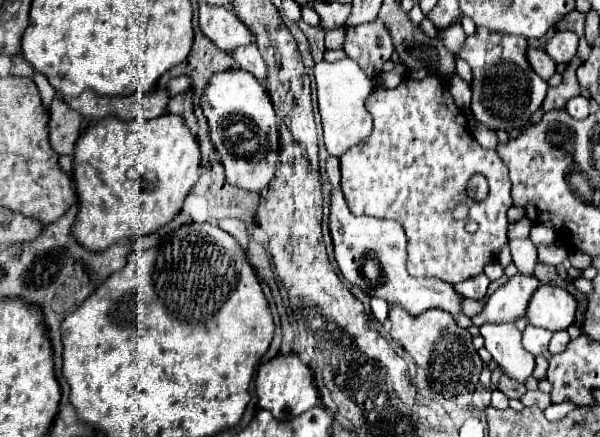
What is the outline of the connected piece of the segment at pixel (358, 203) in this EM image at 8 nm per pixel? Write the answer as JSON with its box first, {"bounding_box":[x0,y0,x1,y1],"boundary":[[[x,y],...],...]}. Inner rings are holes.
{"bounding_box":[341,76,513,284],"boundary":[[[435,76],[423,80],[403,78],[395,88],[377,86],[367,98],[367,112],[373,116],[369,138],[341,156],[341,188],[351,212],[357,216],[395,218],[403,224],[407,234],[407,272],[411,276],[435,276],[457,284],[483,272],[483,266],[499,256],[503,244],[507,244],[507,210],[513,204],[509,172],[499,154],[475,142],[465,112],[453,102],[449,86]],[[473,174],[483,174],[489,182],[489,194],[483,202],[467,196],[467,182]],[[467,220],[475,220],[479,228],[467,232]]]}

